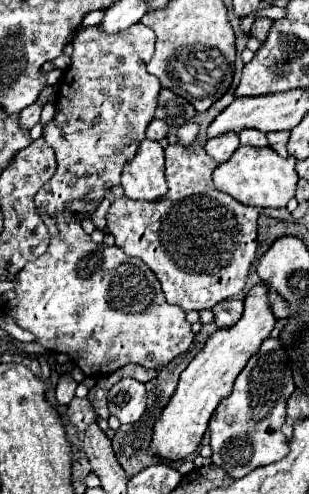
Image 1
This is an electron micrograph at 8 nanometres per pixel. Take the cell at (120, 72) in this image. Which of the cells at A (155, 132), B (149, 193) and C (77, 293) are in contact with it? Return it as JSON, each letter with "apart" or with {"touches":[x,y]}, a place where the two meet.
{"A":{"touches":[146,128]},"B":{"touches":[130,159]},"C":{"touches":[75,200]}}

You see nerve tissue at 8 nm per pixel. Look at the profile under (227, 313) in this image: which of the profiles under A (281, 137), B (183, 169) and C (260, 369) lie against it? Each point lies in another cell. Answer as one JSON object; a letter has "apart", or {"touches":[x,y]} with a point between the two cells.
{"A":"apart","B":{"touches":[221,302]},"C":"apart"}

